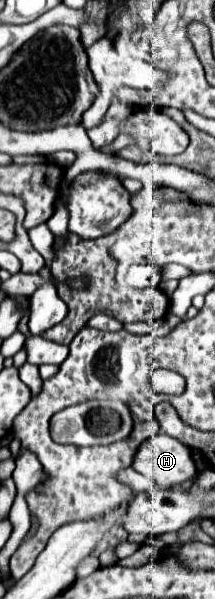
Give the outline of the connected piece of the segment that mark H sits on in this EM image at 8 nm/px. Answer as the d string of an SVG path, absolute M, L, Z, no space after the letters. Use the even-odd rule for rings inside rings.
M156 433L138 449L132 467L158 483L158 489L170 489L192 479L196 465L190 447L170 435Z

